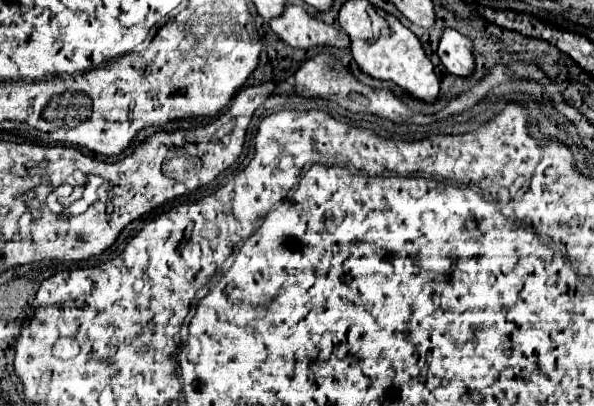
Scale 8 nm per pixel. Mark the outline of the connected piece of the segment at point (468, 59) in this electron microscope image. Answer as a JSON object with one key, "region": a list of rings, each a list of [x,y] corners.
{"region":[[[445,27],[441,33],[441,39],[439,39],[437,55],[449,73],[465,77],[473,71],[471,49],[473,49],[473,45],[471,45],[469,37],[461,35],[459,31],[455,31],[451,27]]]}

